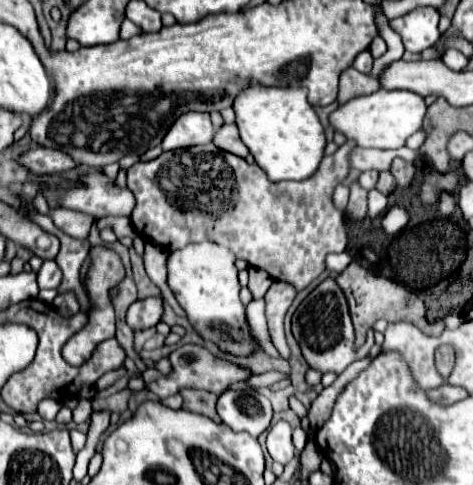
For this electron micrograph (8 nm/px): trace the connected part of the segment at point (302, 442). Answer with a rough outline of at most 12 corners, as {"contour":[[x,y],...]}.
{"contour":[[301,427],[293,430],[295,453],[300,455],[308,441]]}

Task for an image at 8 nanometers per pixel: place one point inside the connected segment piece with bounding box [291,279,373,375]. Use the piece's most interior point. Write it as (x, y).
(322, 326)

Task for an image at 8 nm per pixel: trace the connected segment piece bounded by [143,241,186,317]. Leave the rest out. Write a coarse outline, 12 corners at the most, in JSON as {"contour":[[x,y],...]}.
{"contour":[[145,241],[145,269],[174,312],[186,317],[165,285],[167,251]]}

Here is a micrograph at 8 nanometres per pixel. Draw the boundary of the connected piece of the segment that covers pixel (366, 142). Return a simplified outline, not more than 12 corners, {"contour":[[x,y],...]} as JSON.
{"contour":[[379,89],[339,105],[329,123],[357,147],[399,149],[425,101]]}

